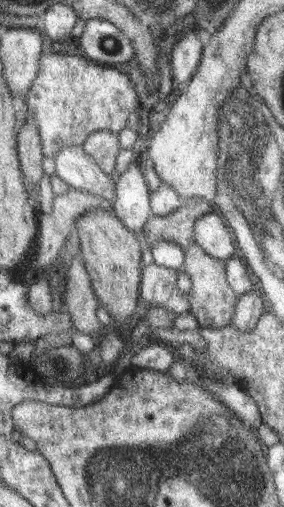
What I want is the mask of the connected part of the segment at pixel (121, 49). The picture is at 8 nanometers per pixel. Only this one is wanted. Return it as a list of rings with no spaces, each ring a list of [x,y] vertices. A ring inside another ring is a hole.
[[[102,19],[87,20],[79,45],[89,60],[110,66],[132,61],[135,54],[128,38],[113,23]]]

